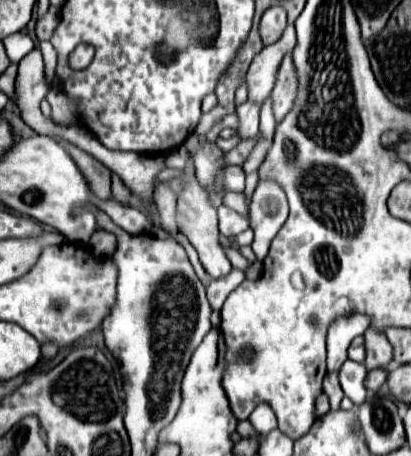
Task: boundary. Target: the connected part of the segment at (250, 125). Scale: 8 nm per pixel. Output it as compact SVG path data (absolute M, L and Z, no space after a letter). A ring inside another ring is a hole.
M246 100L244 104L240 104L236 108L236 114L238 114L238 120L240 120L240 126L238 126L238 134L242 138L250 138L258 132L258 116L260 116L260 108L258 104L254 104L252 100Z

